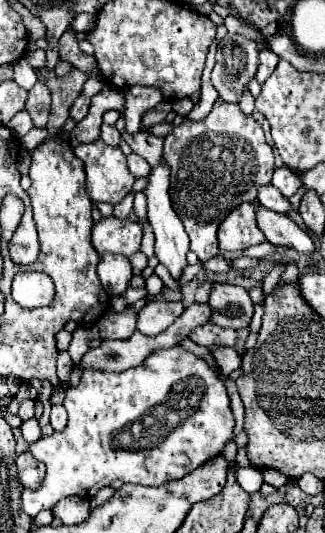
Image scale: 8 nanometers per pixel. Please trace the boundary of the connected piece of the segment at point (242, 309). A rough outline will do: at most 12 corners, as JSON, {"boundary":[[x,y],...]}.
{"boundary":[[222,282],[210,290],[210,322],[246,328],[254,314],[248,290]]}

